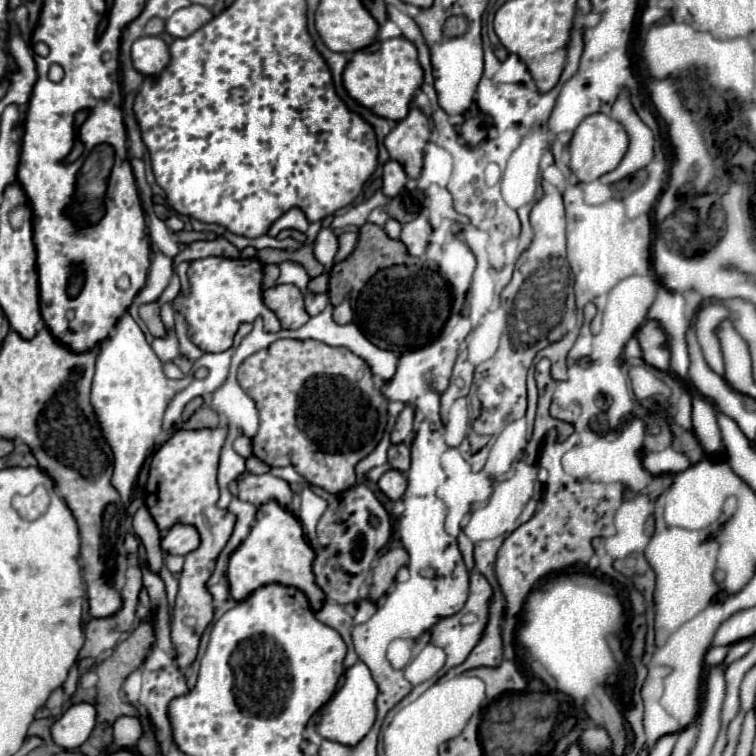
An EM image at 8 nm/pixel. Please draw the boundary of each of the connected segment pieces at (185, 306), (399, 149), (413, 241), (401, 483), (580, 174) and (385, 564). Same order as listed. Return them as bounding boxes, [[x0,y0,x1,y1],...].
[[172,257,278,353],[384,107,430,179],[400,215,432,257],[378,469,406,501],[570,113,626,183],[370,547,408,603]]

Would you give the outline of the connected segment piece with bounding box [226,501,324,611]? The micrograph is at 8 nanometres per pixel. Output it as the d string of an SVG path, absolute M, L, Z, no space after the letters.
M268 501L258 509L256 525L250 531L250 535L242 541L242 545L232 553L228 563L228 583L230 583L230 595L234 601L242 601L248 597L254 589L268 583L280 583L290 585L306 593L306 597L312 603L314 611L320 611L324 593L314 583L312 575L312 561L314 551L304 541L302 527L294 515L290 515L286 509L282 509L276 501Z

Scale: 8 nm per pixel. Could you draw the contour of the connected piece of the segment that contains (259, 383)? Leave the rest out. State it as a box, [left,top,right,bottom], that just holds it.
[238,339,388,493]

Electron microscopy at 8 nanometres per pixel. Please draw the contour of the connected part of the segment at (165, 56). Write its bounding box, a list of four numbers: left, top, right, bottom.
[132,37,170,77]

